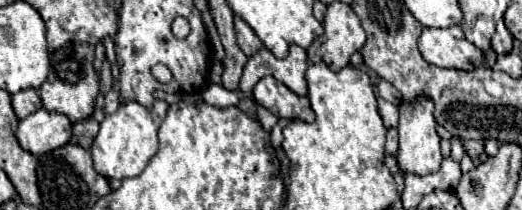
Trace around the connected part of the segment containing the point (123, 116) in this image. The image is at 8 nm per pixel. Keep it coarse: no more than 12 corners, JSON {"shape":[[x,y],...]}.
{"shape":[[129,101],[105,115],[95,171],[137,177],[157,153],[165,101]]}

